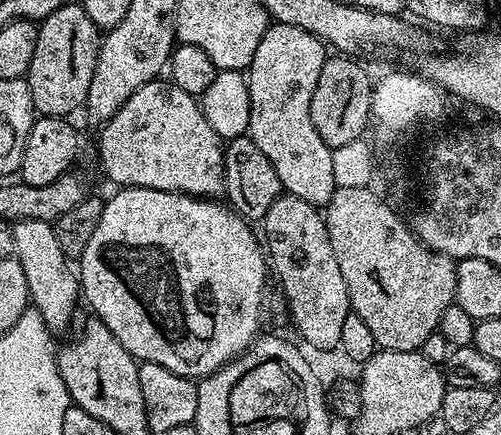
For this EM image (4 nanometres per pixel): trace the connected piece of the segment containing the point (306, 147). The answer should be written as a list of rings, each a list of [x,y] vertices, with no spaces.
[[[283,22],[271,23],[266,29],[263,39],[247,69],[249,84],[249,128],[247,137],[260,148],[260,152],[271,161],[276,174],[280,178],[283,189],[292,195],[299,196],[319,208],[325,207],[337,189],[332,165],[332,148],[324,144],[311,118],[312,93],[320,78],[320,71],[328,57],[325,43],[319,41],[314,34],[296,25]]]

